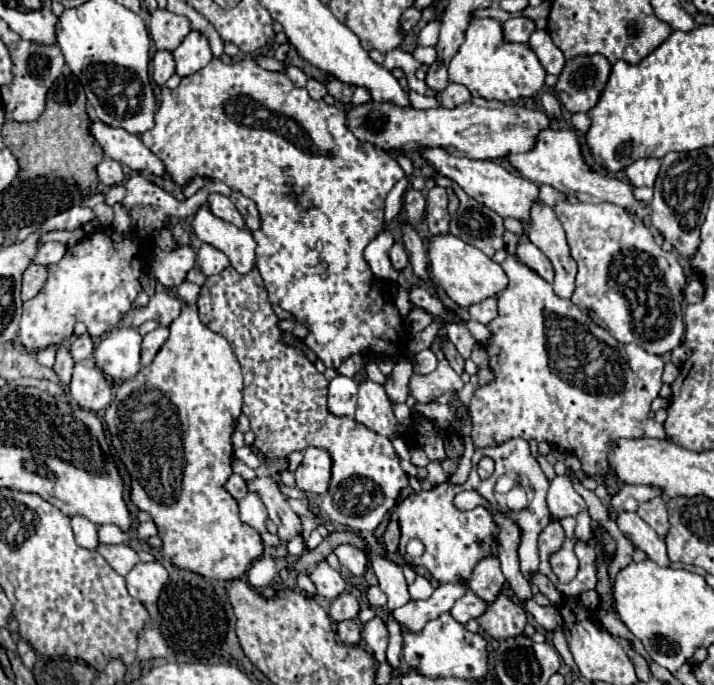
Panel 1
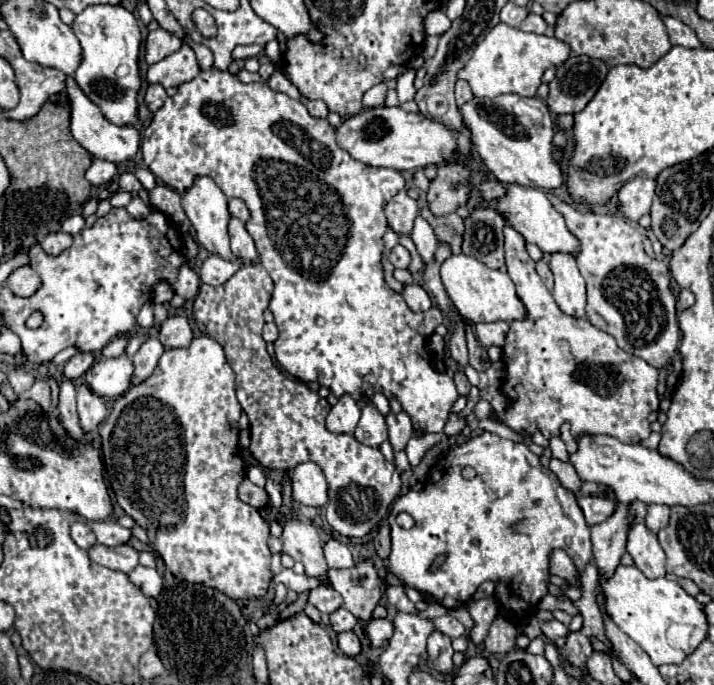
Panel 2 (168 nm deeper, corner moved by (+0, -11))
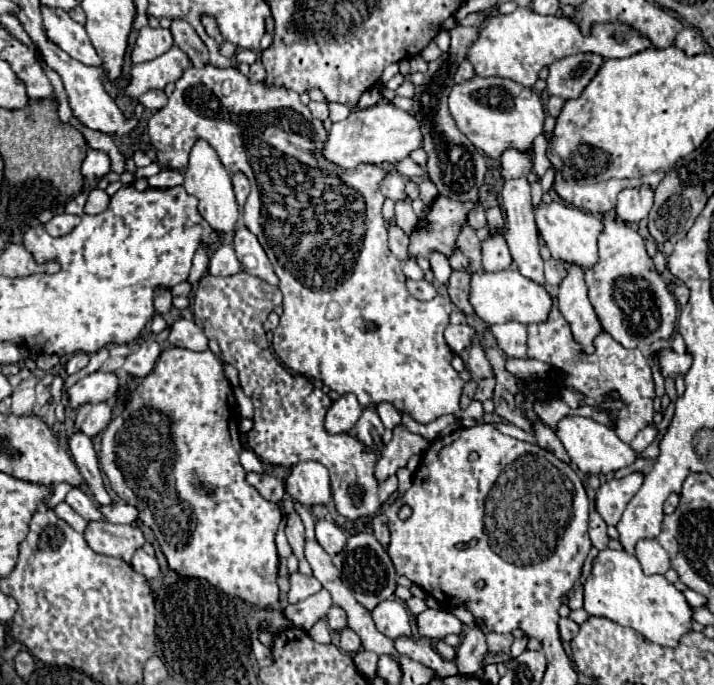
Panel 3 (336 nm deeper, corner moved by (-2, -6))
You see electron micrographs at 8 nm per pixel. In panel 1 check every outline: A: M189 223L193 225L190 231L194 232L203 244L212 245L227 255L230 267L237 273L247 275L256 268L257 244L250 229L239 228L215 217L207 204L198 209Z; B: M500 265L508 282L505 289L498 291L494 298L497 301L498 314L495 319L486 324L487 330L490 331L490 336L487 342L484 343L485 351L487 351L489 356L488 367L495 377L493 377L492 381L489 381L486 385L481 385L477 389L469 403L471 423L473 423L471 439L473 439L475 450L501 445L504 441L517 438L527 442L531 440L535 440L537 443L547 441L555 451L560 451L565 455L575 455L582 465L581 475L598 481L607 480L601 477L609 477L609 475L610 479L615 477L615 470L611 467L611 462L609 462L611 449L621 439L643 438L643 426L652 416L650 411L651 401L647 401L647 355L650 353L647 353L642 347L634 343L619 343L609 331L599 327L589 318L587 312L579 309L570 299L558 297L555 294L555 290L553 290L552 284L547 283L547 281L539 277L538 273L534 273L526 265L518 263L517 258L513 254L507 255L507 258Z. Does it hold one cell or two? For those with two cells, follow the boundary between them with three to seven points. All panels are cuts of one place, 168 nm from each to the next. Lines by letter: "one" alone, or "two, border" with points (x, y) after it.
A: one
B: one

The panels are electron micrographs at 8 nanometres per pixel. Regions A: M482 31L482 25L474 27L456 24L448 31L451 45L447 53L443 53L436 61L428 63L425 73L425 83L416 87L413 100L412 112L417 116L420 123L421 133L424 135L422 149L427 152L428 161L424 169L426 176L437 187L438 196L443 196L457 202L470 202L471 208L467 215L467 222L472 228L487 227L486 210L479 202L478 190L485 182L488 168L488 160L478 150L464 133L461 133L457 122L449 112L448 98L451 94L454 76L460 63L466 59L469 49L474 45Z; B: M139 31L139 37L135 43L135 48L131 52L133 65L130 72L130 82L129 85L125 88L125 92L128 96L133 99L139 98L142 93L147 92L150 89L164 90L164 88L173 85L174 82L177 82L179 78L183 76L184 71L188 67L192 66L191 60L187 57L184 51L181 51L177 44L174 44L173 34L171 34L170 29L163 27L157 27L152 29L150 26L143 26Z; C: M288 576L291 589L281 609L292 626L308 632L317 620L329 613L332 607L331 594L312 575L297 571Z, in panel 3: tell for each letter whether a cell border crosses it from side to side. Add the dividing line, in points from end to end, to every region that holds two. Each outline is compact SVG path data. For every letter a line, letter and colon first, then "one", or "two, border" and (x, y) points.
A: one
B: two, border (174, 44), (159, 56), (135, 64)
C: two, border (322, 588), (294, 603), (286, 603)

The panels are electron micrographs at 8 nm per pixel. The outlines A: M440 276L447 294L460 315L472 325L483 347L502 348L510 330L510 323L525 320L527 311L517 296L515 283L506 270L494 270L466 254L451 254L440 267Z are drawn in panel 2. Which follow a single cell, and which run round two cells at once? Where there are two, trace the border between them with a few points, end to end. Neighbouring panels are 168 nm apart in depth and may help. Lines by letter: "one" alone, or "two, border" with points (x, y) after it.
A: two, border (509, 323), (507, 321), (495, 320), (473, 324)

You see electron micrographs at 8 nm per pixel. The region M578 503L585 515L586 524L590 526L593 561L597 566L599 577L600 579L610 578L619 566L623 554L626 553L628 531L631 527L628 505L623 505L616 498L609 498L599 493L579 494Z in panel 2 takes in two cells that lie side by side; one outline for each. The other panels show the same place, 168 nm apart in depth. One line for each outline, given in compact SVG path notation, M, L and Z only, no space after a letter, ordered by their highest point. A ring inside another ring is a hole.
M599 493L579 494L578 503L583 510L583 515L585 515L586 524L590 527L605 522L615 513L618 504L620 504L616 498L609 498L609 496Z
M620 503L610 518L590 527L593 561L600 579L613 576L623 554L626 553L630 519L628 505Z

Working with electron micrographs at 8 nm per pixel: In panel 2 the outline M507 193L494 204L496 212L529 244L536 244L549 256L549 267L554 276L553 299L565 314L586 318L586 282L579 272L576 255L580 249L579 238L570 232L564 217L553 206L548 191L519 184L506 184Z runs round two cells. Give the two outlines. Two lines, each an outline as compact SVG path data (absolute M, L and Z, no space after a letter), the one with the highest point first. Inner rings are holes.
M506 184L506 187L507 193L494 204L506 223L520 232L526 242L536 244L545 256L562 253L576 257L580 249L579 238L567 228L564 217L553 206L549 192L519 184Z
M572 254L549 255L549 267L554 276L553 299L565 314L586 318L586 282Z

